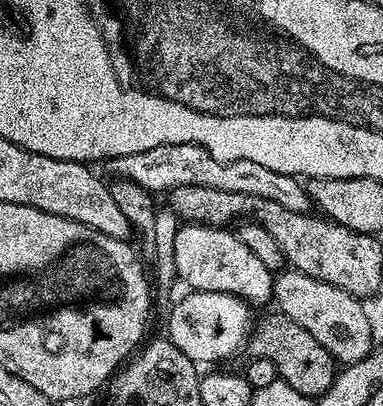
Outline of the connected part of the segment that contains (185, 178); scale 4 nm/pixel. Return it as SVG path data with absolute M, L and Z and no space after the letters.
M195 143L156 145L156 149L144 149L144 153L128 153L111 159L108 167L111 176L136 181L136 185L151 193L169 193L173 187L180 185L204 185L208 189L224 189L228 193L268 197L268 201L276 201L284 205L284 209L293 211L310 211L312 207L309 190L295 176L276 173L276 169L264 169L264 165L257 161L216 161L212 153Z

